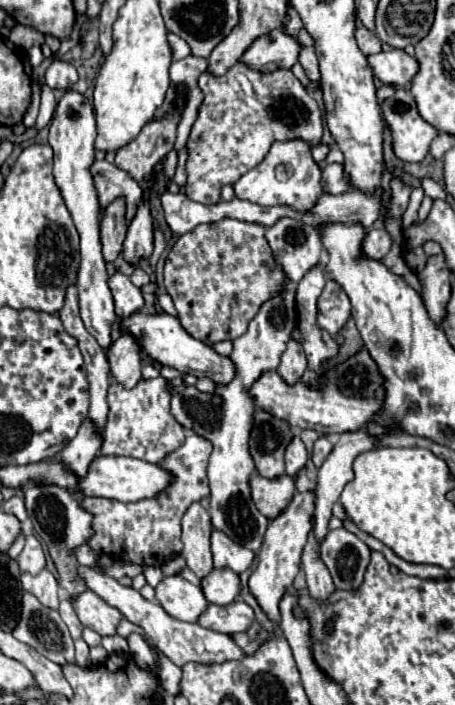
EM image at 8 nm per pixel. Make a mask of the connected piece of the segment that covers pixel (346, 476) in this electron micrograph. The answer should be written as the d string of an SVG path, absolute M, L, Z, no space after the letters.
M346 432L346 434L340 434L338 436L338 442L334 444L334 450L326 458L326 462L320 466L320 472L318 472L318 488L316 488L316 510L314 510L314 518L316 518L314 532L318 536L318 542L322 542L322 538L328 532L328 520L332 516L332 504L340 498L340 492L344 490L344 486L354 478L354 472L352 472L354 458L360 452L364 452L364 450L372 450L374 448L374 442L376 442L376 436L370 436L366 432Z

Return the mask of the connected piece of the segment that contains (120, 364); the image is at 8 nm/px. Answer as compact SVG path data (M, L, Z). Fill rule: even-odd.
M122 334L116 342L110 344L108 362L110 362L110 376L122 384L124 388L134 388L140 380L140 346L130 334Z

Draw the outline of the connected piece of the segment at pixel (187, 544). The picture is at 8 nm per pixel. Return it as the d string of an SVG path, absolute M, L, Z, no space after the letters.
M194 502L184 518L182 518L182 552L180 556L186 560L188 568L198 576L204 578L212 566L212 552L210 552L210 514L202 508L200 502Z

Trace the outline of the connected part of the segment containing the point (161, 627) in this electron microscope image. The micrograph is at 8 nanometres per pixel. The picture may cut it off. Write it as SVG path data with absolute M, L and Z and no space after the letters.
M78 566L78 574L82 576L84 584L94 594L98 594L110 606L118 608L126 620L140 626L146 632L146 636L158 646L158 650L164 656L168 656L176 666L184 666L186 662L218 664L218 662L226 662L226 660L240 660L244 656L244 652L234 644L234 640L230 636L220 634L220 632L210 632L208 628L202 628L200 624L190 624L190 622L182 622L182 620L168 616L160 604L142 598L138 590L118 584L118 580L114 580L112 576L104 574L100 570L94 570L88 566Z

